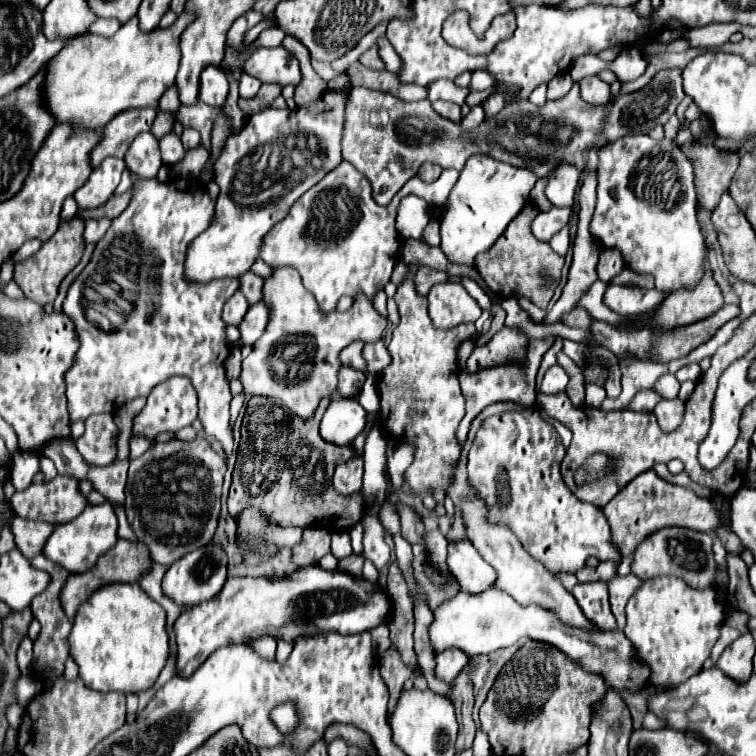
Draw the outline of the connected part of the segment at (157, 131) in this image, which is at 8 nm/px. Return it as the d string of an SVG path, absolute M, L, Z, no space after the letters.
M160 110L158 116L156 116L156 120L154 120L154 124L152 124L152 134L154 134L156 138L162 138L162 134L168 134L168 132L172 130L174 120L176 120L176 114Z

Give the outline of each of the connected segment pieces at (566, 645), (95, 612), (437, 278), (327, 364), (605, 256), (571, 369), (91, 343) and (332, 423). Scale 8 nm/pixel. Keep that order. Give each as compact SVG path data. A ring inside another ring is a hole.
M496 588L484 590L482 594L468 594L460 590L454 598L444 600L432 614L434 620L428 626L428 642L436 654L446 648L460 648L468 656L480 656L512 646L520 638L528 636L558 646L564 654L576 658L588 672L602 674L606 684L614 690L622 690L622 688L638 690L638 686L644 680L648 680L650 674L644 662L636 662L632 652L632 642L624 636L624 632L620 630L586 632L586 630L570 628L562 624L558 618L554 618L550 610L544 610L536 604L524 608L514 598L510 598L508 594Z
M140 584L102 586L78 608L68 646L86 686L100 692L116 690L124 694L146 690L154 684L170 654L166 612L144 594Z
M422 266L418 270L418 274L416 274L416 284L418 284L420 294L426 294L434 284L444 282L444 280L448 280L448 274L446 272L438 272L438 270L430 268L430 266Z
M278 266L272 270L272 274L268 278L264 278L264 286L262 286L262 302L268 306L270 310L270 318L266 324L266 330L262 334L262 338L252 346L252 352L242 360L242 372L240 372L240 382L244 386L244 394L246 396L270 396L270 398L278 398L282 400L294 414L298 414L300 418L312 418L318 402L326 396L332 396L336 392L336 374L340 368L340 350L344 346L348 346L352 340L362 340L362 342L376 342L380 340L388 320L386 316L382 316L370 298L366 298L362 292L358 292L354 296L354 304L346 310L346 312L338 312L332 310L328 314L324 314L314 296L310 292L306 292L306 288L302 288L300 282L300 274L290 268L290 266ZM300 348L306 350L306 360L302 360Z
M608 248L600 254L600 262L598 262L598 274L600 278L608 284L610 276L616 276L620 274L624 268L624 260L620 256L620 252L616 248Z
M558 352L558 364L570 376L570 382L566 386L566 394L570 396L570 400L574 402L574 406L584 406L586 404L586 380L584 380L582 370L564 352Z
M130 172L132 178L132 200L128 208L112 220L110 230L106 232L106 238L96 244L96 250L92 254L90 264L86 270L82 270L80 278L74 280L74 286L70 286L66 300L64 300L64 314L74 322L76 334L80 340L80 348L76 352L74 364L66 370L64 382L66 382L66 396L68 396L68 412L70 420L86 420L92 414L102 414L104 410L116 412L124 402L134 400L138 396L148 396L150 390L172 376L188 376L198 390L198 418L204 426L204 432L208 436L214 436L226 450L226 454L232 450L232 426L230 426L230 388L224 374L224 360L230 354L226 334L224 334L224 322L220 318L222 306L226 300L238 290L236 278L224 278L214 280L208 284L196 284L188 282L184 278L184 258L186 248L206 226L210 224L210 218L214 214L214 200L208 196L206 186L200 180L168 180L160 182L154 178L140 178L138 174ZM98 270L116 270L122 276L128 276L128 282L138 288L136 300L132 302L132 310L124 320L124 326L112 332L104 332L98 324L90 322L86 318L86 310L82 306L84 298L84 286L90 280L90 276Z
M332 398L320 422L320 436L326 442L348 446L364 430L364 426L366 410L356 398Z

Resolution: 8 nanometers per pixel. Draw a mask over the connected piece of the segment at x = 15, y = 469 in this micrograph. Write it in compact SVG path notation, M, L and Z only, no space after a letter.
M18 450L18 454L14 454L14 466L12 466L10 480L16 490L26 490L38 472L40 472L40 462L34 452Z

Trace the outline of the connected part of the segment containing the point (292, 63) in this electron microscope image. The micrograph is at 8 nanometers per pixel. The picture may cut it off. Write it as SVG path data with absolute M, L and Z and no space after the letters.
M284 46L276 48L258 48L250 60L246 60L244 70L262 82L276 84L300 84L302 74L298 66L298 58L292 56Z

